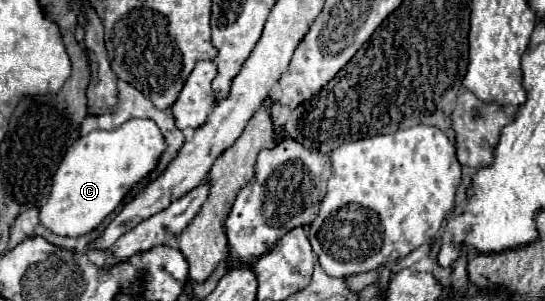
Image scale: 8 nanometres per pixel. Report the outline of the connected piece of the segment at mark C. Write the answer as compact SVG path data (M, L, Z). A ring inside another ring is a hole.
M147 118L127 120L125 124L121 124L119 128L111 132L95 130L87 136L81 136L79 140L73 142L73 146L69 146L65 158L61 160L57 168L49 200L41 208L41 214L39 214L41 224L45 224L51 232L59 236L83 236L83 234L93 232L123 202L123 198L131 192L131 188L139 184L143 178L147 178L157 168L157 162L161 154L165 152L165 148L167 148L165 136L161 134L159 126Z

